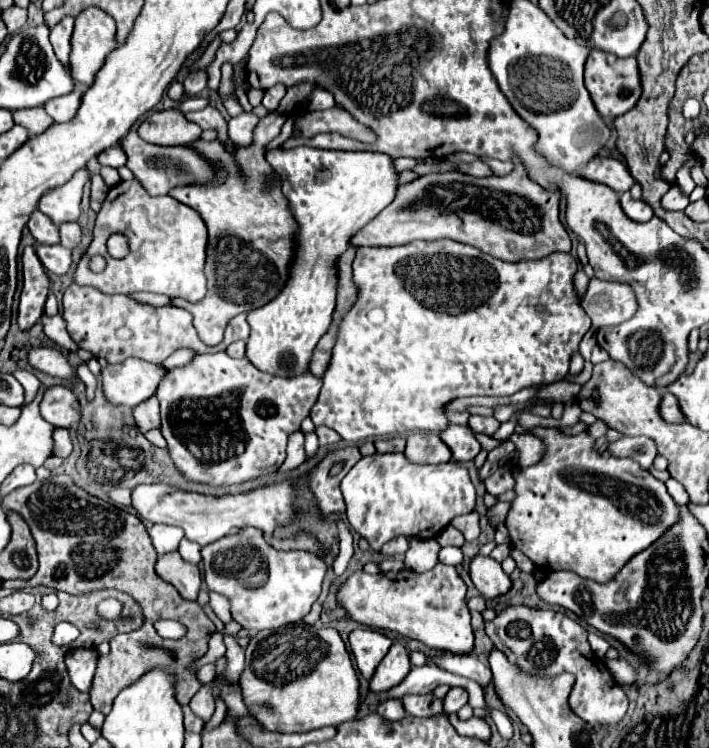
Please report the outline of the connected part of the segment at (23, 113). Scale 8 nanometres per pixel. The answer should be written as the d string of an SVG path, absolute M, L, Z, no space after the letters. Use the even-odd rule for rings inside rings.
M33 108L33 110L15 110L13 112L13 120L19 126L25 126L31 134L41 134L43 130L47 130L49 126L53 126L53 118L49 118L49 114L45 114L43 108Z

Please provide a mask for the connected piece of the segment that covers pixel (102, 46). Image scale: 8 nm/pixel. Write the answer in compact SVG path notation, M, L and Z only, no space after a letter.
M87 8L75 18L71 74L75 82L91 86L109 52L117 48L115 20L103 10Z

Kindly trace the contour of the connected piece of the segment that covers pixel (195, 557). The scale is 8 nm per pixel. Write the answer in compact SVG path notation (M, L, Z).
M183 538L181 544L179 544L179 554L181 554L185 560L193 562L193 564L197 564L197 562L201 560L199 550L201 550L201 546L199 546L199 544L193 544L193 542L187 540L187 538Z

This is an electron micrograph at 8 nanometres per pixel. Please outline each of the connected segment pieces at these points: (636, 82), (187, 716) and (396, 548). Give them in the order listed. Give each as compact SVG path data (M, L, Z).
M591 50L587 64L585 64L585 86L593 98L599 114L603 114L603 118L607 118L607 120L613 120L613 118L629 112L637 104L637 100L643 92L637 60L633 56L617 58L603 50Z
M189 705L182 706L184 714L184 728L185 732L200 732L204 727L202 719L198 718L193 714Z
M395 538L395 540L389 540L389 542L381 548L381 554L383 554L383 556L401 556L401 554L407 552L409 542L411 542L411 538Z

